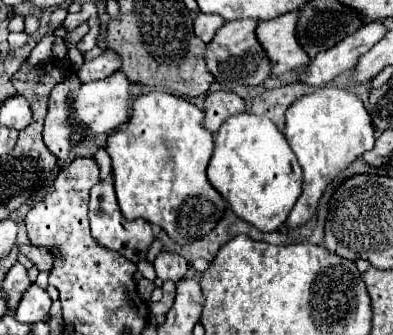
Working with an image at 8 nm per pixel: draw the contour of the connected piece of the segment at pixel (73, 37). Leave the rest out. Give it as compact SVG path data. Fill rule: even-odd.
M87 22L85 24L81 24L79 28L75 28L75 30L71 30L71 32L67 32L67 36L65 36L65 42L67 42L67 46L75 46L85 34L89 32L89 26L87 26Z

